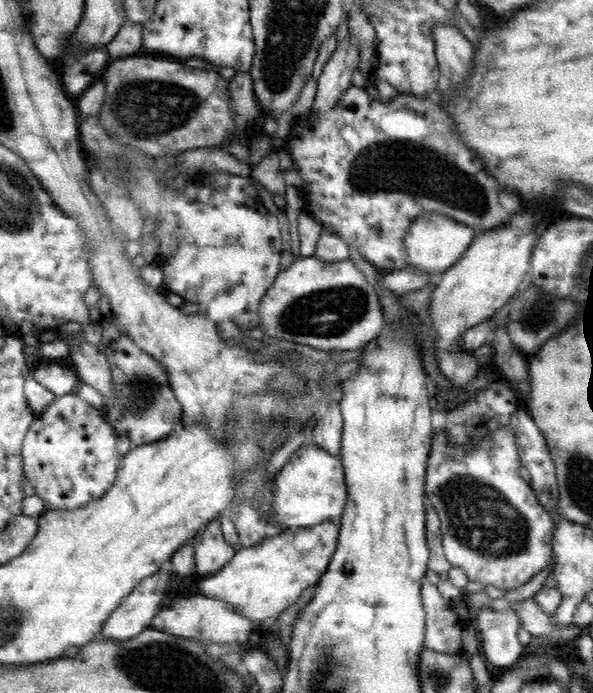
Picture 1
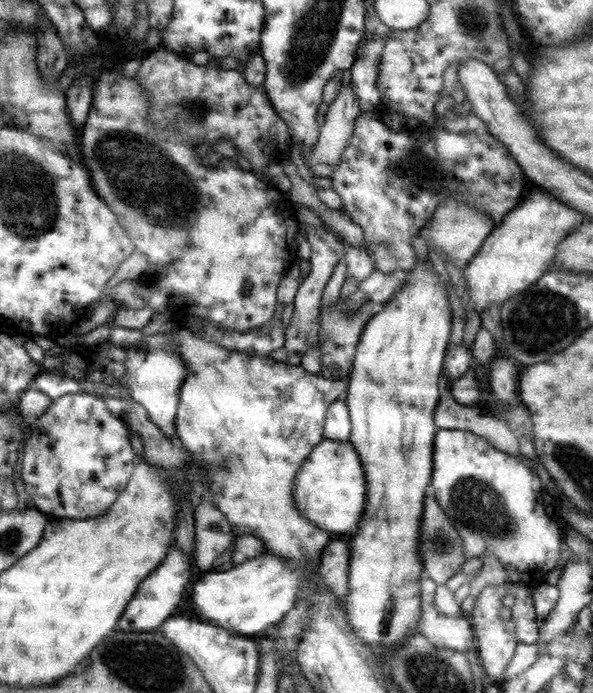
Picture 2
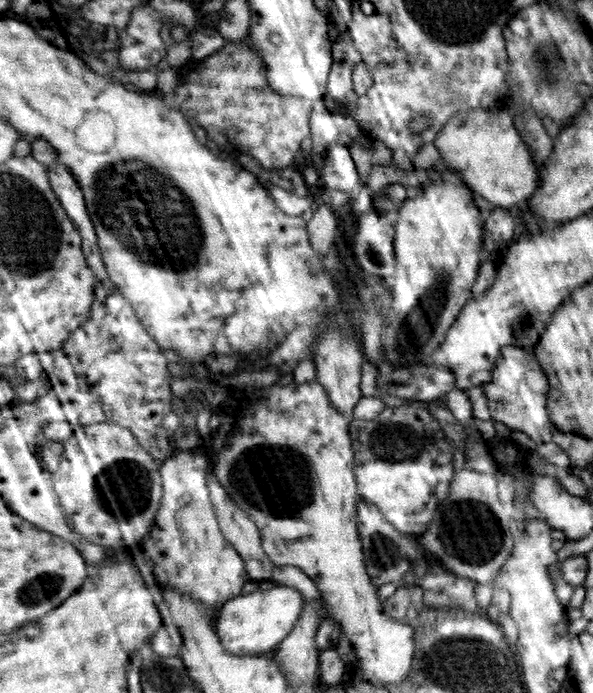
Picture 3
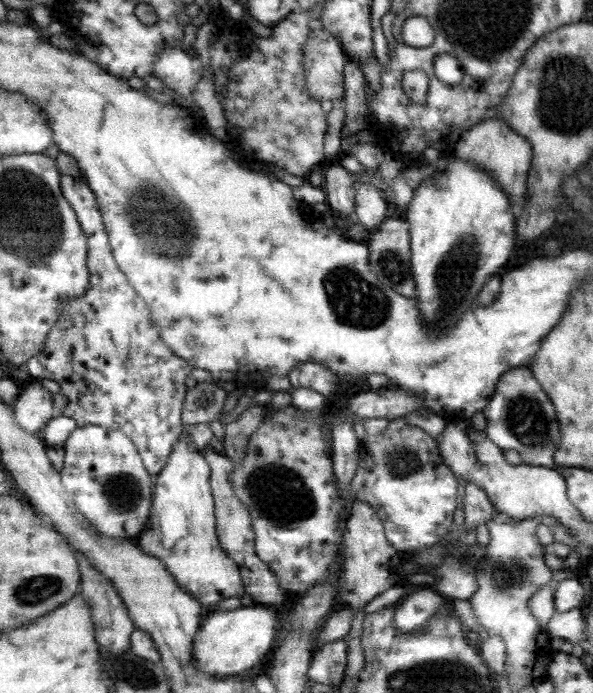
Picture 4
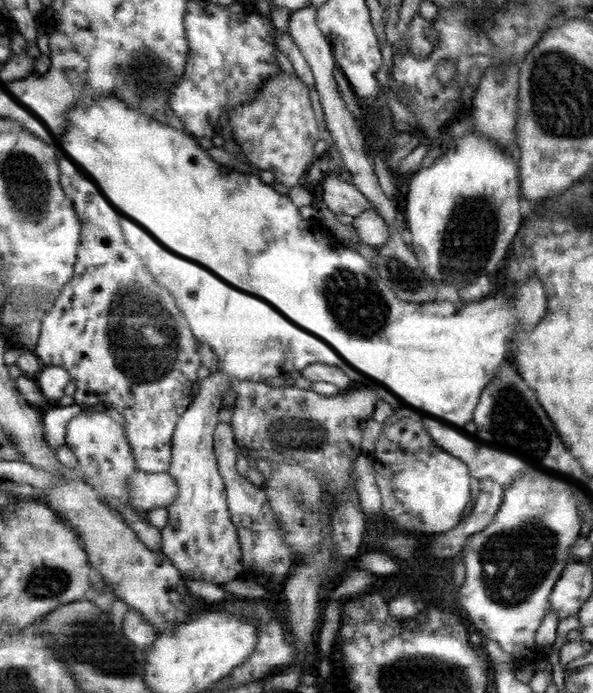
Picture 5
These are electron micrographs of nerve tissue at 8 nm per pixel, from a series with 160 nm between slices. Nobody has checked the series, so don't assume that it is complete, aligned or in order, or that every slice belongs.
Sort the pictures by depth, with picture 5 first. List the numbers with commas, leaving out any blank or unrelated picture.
5, 4, 3, 2, 1

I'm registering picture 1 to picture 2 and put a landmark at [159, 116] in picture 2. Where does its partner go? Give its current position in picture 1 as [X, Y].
[148, 112]

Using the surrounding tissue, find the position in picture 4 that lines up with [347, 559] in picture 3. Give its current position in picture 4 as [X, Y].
[340, 576]

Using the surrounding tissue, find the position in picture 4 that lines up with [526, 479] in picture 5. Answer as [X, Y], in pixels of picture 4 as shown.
[516, 493]

